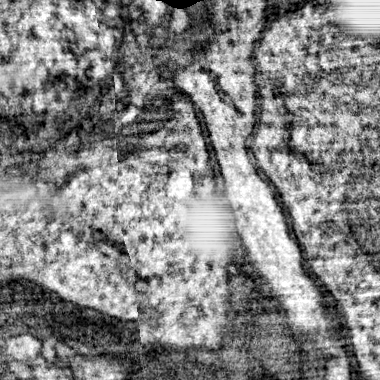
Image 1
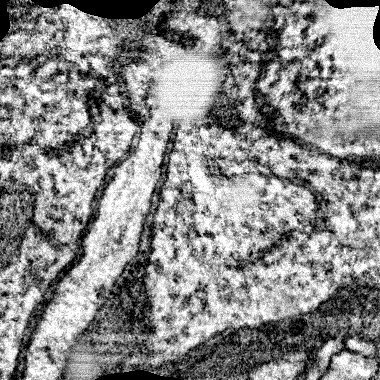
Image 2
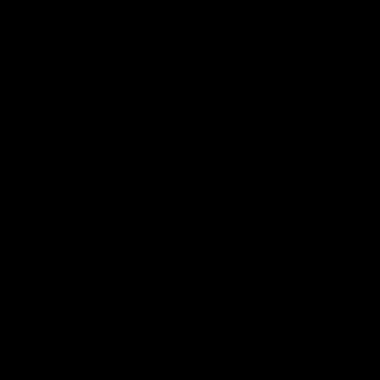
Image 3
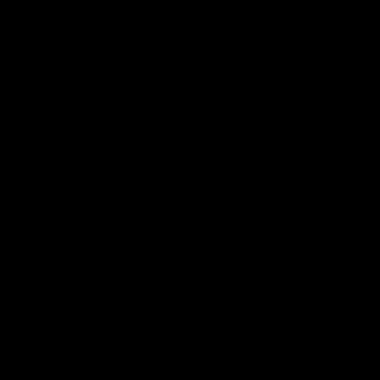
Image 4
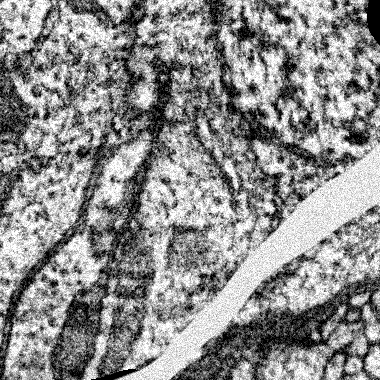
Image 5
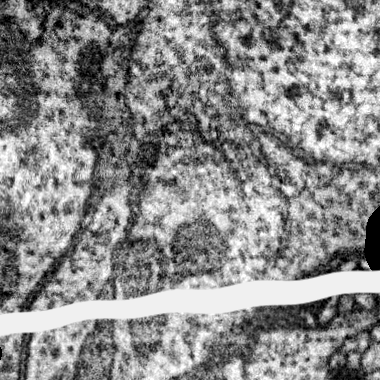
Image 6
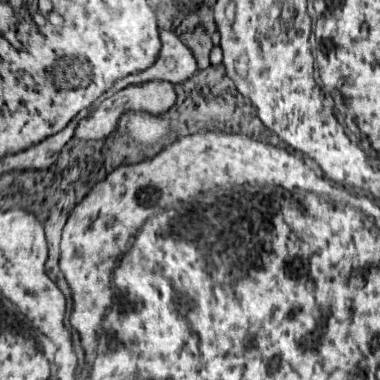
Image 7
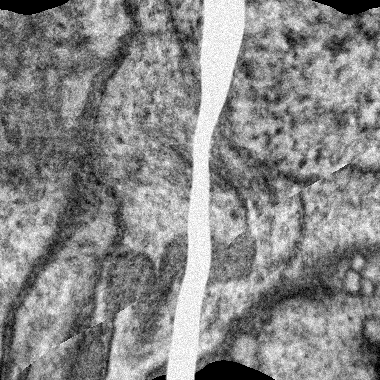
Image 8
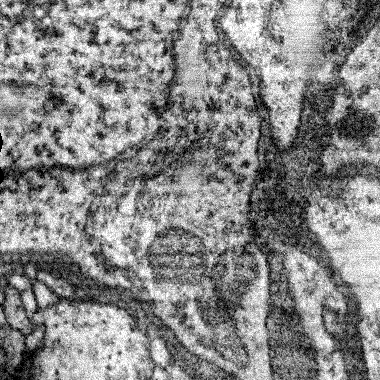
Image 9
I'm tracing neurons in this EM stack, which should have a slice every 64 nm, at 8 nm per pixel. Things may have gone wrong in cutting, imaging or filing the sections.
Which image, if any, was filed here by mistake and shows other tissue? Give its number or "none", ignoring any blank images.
7

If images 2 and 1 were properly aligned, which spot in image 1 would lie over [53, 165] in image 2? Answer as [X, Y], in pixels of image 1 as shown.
[329, 182]

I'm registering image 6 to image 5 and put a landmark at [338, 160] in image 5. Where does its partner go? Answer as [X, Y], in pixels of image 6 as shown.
[348, 159]

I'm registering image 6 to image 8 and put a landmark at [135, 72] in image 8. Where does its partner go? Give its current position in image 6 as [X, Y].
[154, 49]

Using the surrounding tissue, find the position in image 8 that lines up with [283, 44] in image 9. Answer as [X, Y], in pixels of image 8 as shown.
[69, 53]

